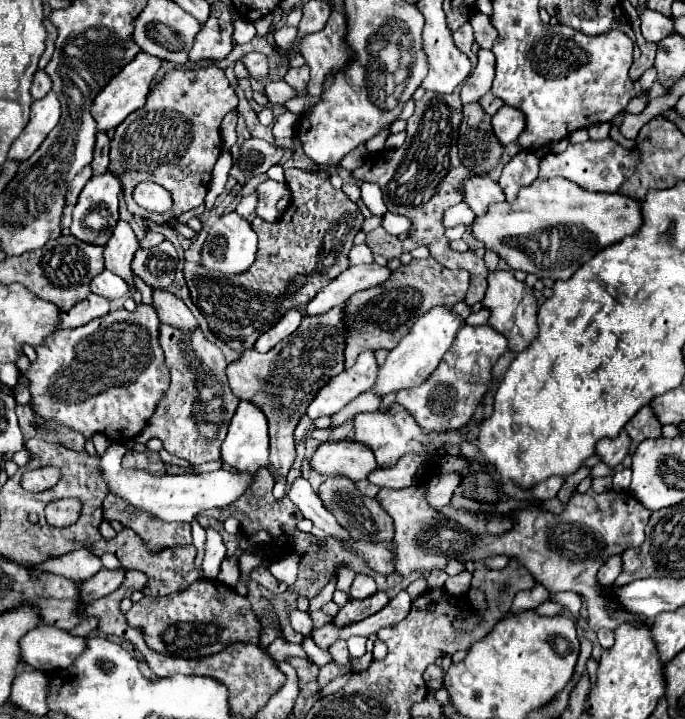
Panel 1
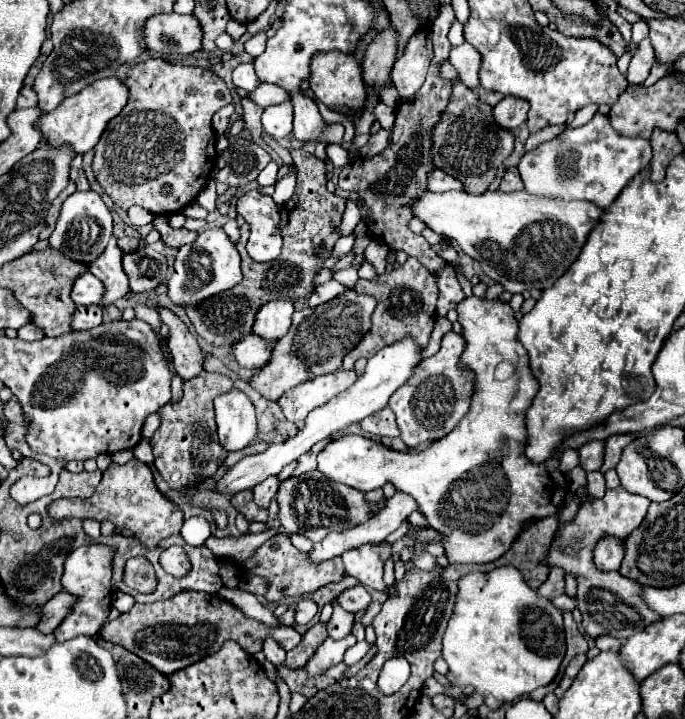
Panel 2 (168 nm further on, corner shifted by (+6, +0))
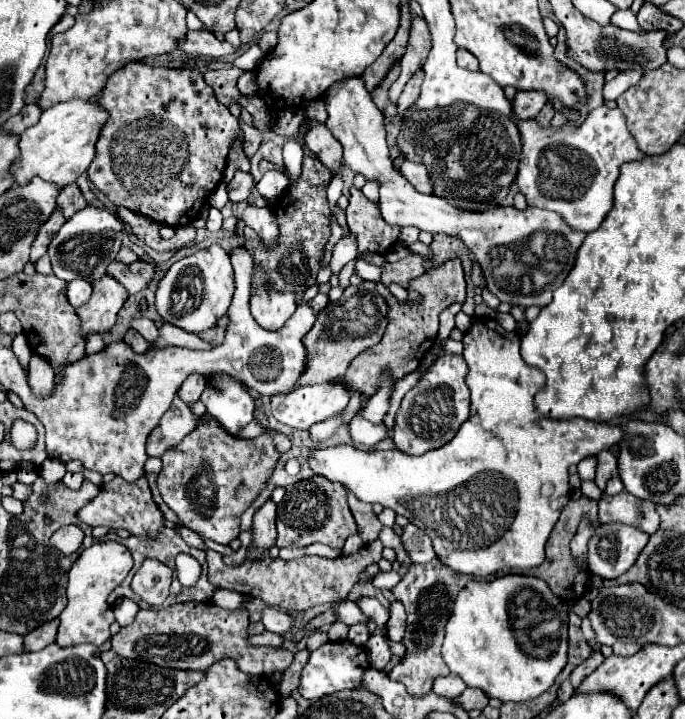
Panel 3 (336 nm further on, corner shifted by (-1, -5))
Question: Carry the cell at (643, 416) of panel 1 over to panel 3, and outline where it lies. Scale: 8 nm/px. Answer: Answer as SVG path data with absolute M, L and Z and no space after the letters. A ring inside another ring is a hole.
M601 451L597 455L597 475L595 475L595 483L601 491L605 491L605 483L617 475L617 457L611 451Z

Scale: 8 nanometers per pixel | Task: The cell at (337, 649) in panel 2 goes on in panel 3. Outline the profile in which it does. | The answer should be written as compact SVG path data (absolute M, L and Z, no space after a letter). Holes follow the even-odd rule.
M327 641L317 651L309 655L309 661L303 667L299 681L299 695L305 699L321 699L345 689L363 689L363 673L369 669L367 651L351 641Z

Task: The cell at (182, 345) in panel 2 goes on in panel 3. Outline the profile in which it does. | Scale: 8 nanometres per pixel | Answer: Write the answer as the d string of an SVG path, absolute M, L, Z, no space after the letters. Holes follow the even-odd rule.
M191 375L179 389L179 397L183 399L183 403L191 405L195 401L199 401L201 393L203 393L203 385L205 385L205 377L203 375Z

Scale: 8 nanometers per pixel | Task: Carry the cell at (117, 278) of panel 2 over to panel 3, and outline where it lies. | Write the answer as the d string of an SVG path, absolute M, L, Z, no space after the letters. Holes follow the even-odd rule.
M107 275L93 283L93 293L83 307L77 307L75 313L81 321L79 335L87 339L91 333L105 333L115 325L117 313L123 307L127 293L117 281L111 281Z

